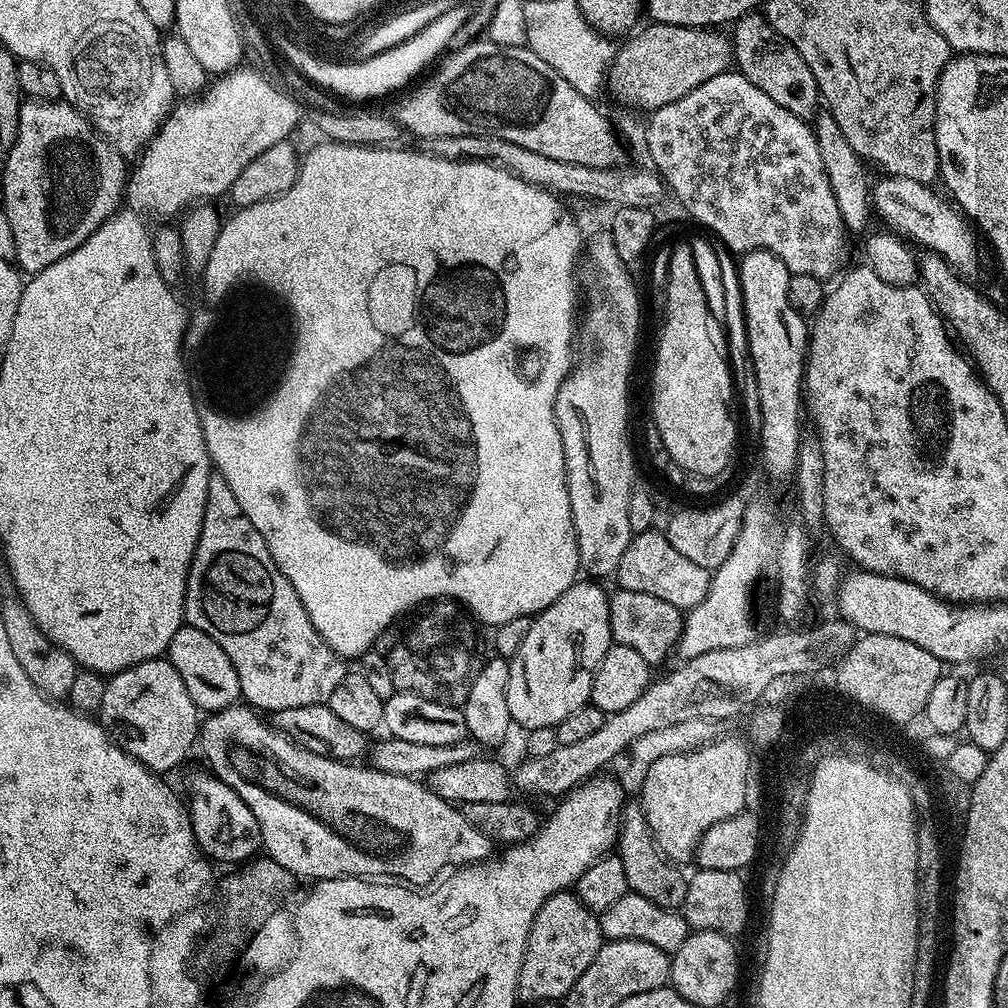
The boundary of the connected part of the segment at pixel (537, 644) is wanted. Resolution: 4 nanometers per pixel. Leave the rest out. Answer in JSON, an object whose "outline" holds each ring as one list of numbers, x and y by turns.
{"outline":[[577,582,566,590,550,605,546,611,539,613,533,619,526,638,522,638,522,646,518,646,516,653,510,657,508,669,510,682,506,686,506,706,510,706,513,725,522,726,521,729,555,728,562,718,574,714,582,705,592,699,592,676,602,658,608,653,614,641,610,630,609,593,599,588,599,583]]}

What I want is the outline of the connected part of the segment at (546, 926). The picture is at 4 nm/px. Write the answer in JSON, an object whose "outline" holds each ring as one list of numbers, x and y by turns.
{"outline":[[575,891,554,894,545,902,542,910,538,910,532,923,528,947,524,950,524,960,520,964,517,997,521,1001,529,1000,532,1004,540,1004,543,1000,563,1001,570,986,582,978,582,970,594,962,594,954,598,954,601,943,597,913,591,912,582,903]]}

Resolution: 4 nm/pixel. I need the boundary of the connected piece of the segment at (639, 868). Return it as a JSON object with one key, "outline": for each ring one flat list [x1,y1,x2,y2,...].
{"outline":[[625,803,614,848,622,858,622,867,626,870,626,882,631,891,654,902,654,906,673,910,683,909,688,880,676,869,679,867,665,859,660,849,656,847,656,839,652,837,652,832,648,829,648,823,639,803]]}

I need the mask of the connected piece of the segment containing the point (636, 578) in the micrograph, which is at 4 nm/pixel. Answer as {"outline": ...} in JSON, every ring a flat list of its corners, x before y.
{"outline":[[649,530,638,532,626,546,626,554,622,554,620,564,614,573,615,583,626,590,638,590,638,594,654,594,654,598,662,598,662,602,670,602,670,606,681,610,691,610,706,598,712,581,709,569,694,566,690,558,678,554,674,546,670,546,667,535,663,531]]}

